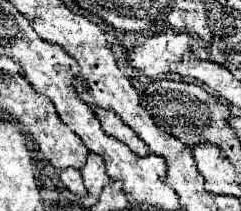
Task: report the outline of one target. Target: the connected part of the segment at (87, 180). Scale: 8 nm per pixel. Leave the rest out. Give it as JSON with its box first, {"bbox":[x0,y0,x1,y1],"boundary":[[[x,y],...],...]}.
{"bbox":[80,153,110,195],"boundary":[[[88,153],[88,159],[82,165],[80,175],[82,175],[84,185],[86,185],[86,191],[90,195],[100,195],[102,187],[110,183],[110,177],[106,175],[106,169],[104,169],[104,161],[96,153]]]}

